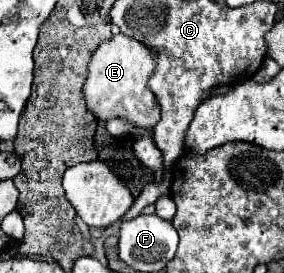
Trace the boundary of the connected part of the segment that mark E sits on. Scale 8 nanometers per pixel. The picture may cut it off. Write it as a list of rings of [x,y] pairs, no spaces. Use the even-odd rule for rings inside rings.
[[[123,33],[103,41],[89,63],[89,77],[83,87],[87,107],[93,109],[97,119],[109,121],[113,117],[125,117],[137,127],[153,127],[159,121],[159,105],[155,95],[147,87],[147,79],[153,73],[153,53],[139,41],[125,37]]]

